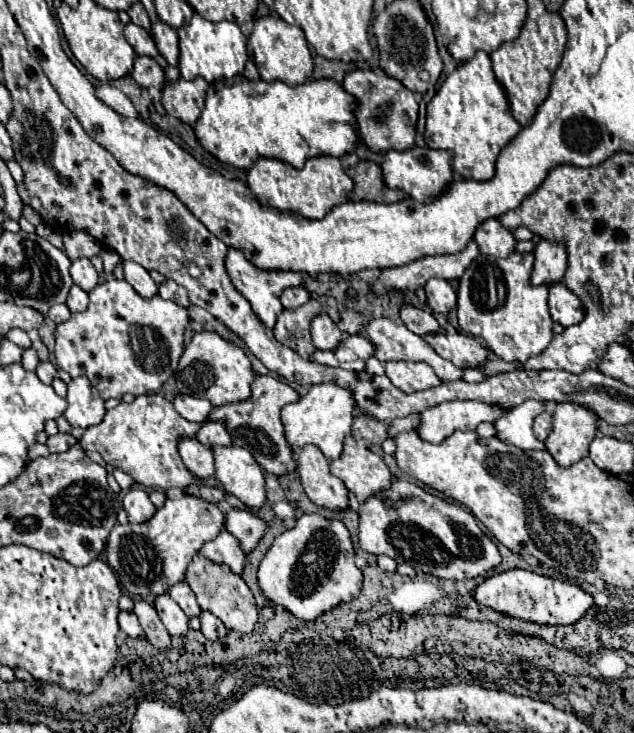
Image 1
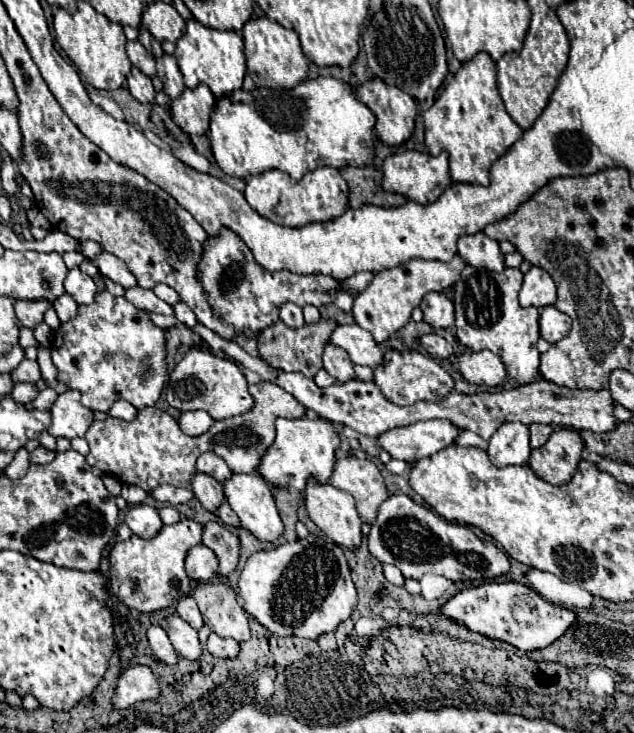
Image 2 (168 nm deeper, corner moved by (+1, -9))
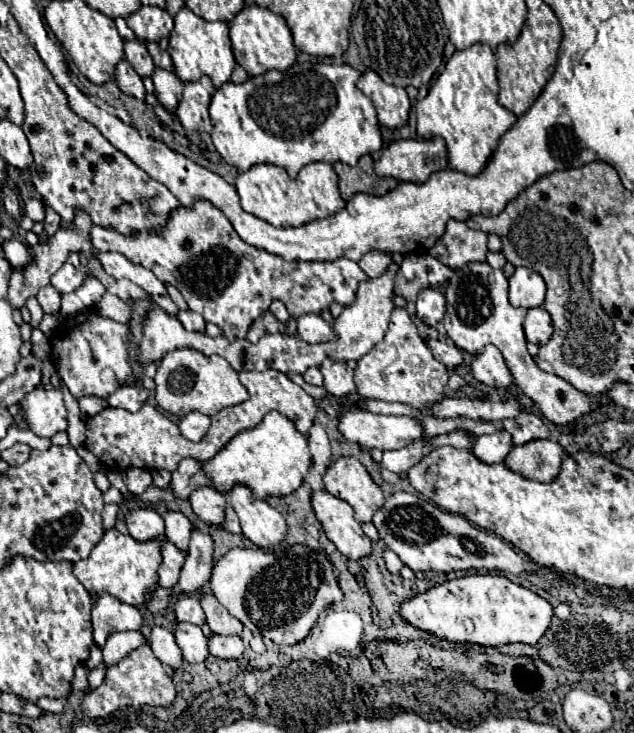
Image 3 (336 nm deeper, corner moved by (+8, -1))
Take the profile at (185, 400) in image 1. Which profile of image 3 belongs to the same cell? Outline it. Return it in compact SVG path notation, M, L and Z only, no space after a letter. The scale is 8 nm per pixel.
M190 411L188 415L184 415L180 421L178 421L178 427L180 427L180 433L190 439L190 441L200 441L204 437L204 433L208 431L210 427L210 417L200 413L200 411Z

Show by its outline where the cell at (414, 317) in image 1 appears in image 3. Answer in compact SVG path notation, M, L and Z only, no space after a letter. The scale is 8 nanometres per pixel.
M428 339L426 345L432 351L432 355L440 363L444 363L446 367L458 367L462 363L462 353L460 353L460 349L454 343L450 345L450 343L444 343L440 339Z

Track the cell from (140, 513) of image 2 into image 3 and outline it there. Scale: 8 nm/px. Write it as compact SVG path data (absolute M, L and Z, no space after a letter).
M134 507L124 517L128 533L136 541L148 541L164 533L164 521L152 507Z

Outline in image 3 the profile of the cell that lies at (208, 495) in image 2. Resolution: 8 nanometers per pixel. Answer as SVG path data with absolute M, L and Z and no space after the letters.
M210 485L198 487L190 495L190 503L194 513L208 525L222 525L224 519L224 507L226 507L226 497L216 491Z

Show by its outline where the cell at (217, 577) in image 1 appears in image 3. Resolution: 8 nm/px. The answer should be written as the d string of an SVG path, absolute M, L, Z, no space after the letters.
M202 593L200 595L200 605L206 613L206 623L212 629L212 633L242 635L242 623L234 615L230 615L228 609L222 607L212 593Z

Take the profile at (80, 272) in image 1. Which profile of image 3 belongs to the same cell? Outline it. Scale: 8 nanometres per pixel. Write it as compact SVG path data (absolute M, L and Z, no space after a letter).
M66 261L66 263L52 275L50 283L52 283L52 287L54 287L58 293L72 293L72 291L76 291L78 287L82 287L84 279L86 279L84 273Z

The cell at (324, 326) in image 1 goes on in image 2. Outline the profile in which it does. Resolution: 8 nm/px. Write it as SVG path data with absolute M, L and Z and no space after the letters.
M325 345L325 351L323 351L323 369L335 377L339 383L347 383L355 377L353 373L353 363L349 359L349 355L335 347L335 345Z

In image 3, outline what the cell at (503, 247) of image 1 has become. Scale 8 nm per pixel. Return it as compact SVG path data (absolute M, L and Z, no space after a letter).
M454 219L448 221L446 233L430 249L430 255L452 269L460 269L472 261L486 261L486 253L486 233L470 229L466 223Z

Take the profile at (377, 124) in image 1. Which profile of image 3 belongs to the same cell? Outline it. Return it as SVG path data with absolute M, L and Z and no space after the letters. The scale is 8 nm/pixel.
M366 69L358 81L358 89L374 103L380 125L388 129L398 129L406 125L410 99L404 87L388 85L372 69Z

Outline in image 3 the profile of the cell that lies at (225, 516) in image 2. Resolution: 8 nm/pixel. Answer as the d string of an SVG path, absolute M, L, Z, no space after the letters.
M230 505L226 507L226 517L224 517L222 527L224 527L226 531L232 531L232 533L242 533L242 531L240 531L240 523L238 523L238 515L234 513L234 509L232 509Z

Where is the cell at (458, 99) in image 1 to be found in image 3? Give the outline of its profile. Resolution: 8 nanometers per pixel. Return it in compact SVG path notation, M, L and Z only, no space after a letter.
M474 43L464 51L456 51L446 63L444 71L438 75L428 95L416 103L418 113L418 137L430 139L434 135L442 137L448 147L448 163L452 169L462 171L466 175L478 175L488 163L492 151L498 145L498 139L516 123L516 115L504 109L498 103L498 81L496 81L496 59L488 45Z

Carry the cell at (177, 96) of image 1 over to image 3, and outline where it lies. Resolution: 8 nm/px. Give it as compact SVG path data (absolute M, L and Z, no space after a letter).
M202 77L200 81L192 81L184 85L184 95L176 107L176 117L184 125L184 129L190 131L212 131L210 117L208 117L208 105L212 99L212 93L216 89L212 87L212 81L208 77Z

